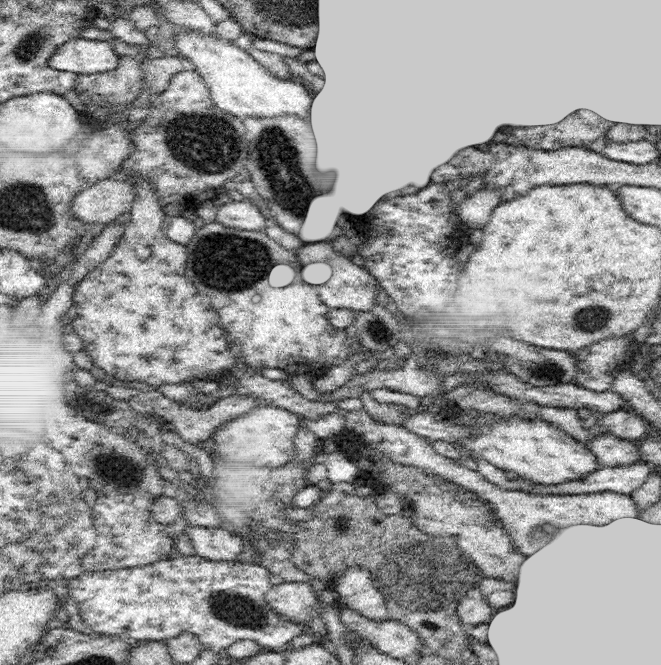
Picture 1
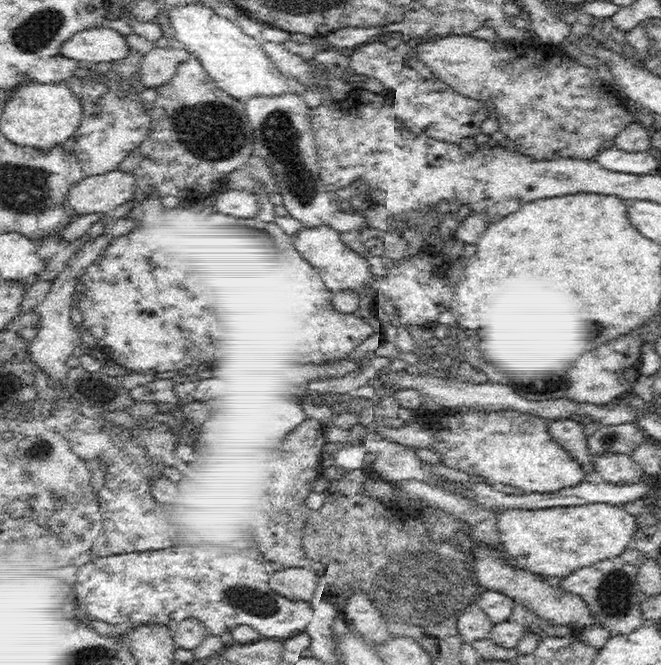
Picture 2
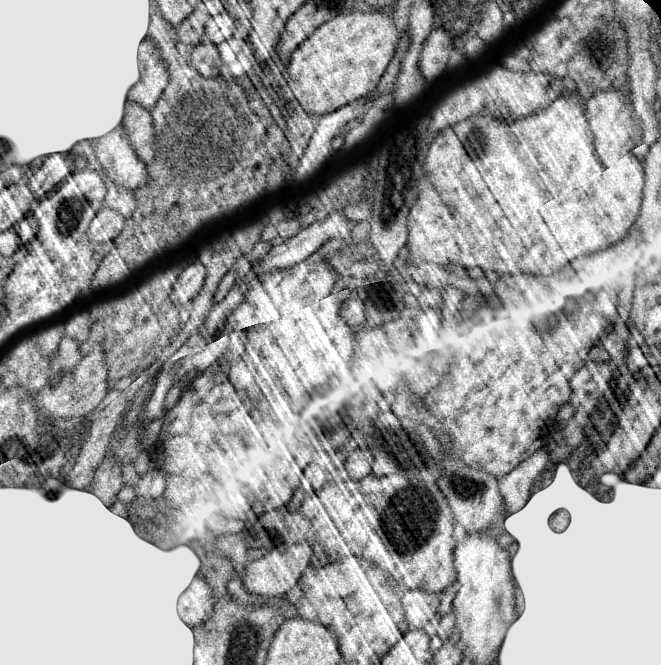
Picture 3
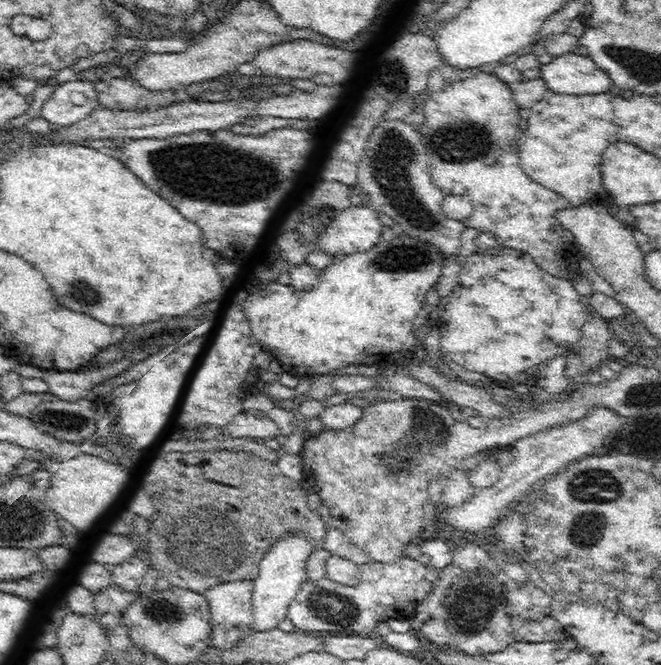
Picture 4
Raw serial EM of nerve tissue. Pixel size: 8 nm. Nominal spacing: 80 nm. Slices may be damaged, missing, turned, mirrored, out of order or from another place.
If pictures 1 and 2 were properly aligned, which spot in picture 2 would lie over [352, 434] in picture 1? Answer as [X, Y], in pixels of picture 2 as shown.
[355, 422]

